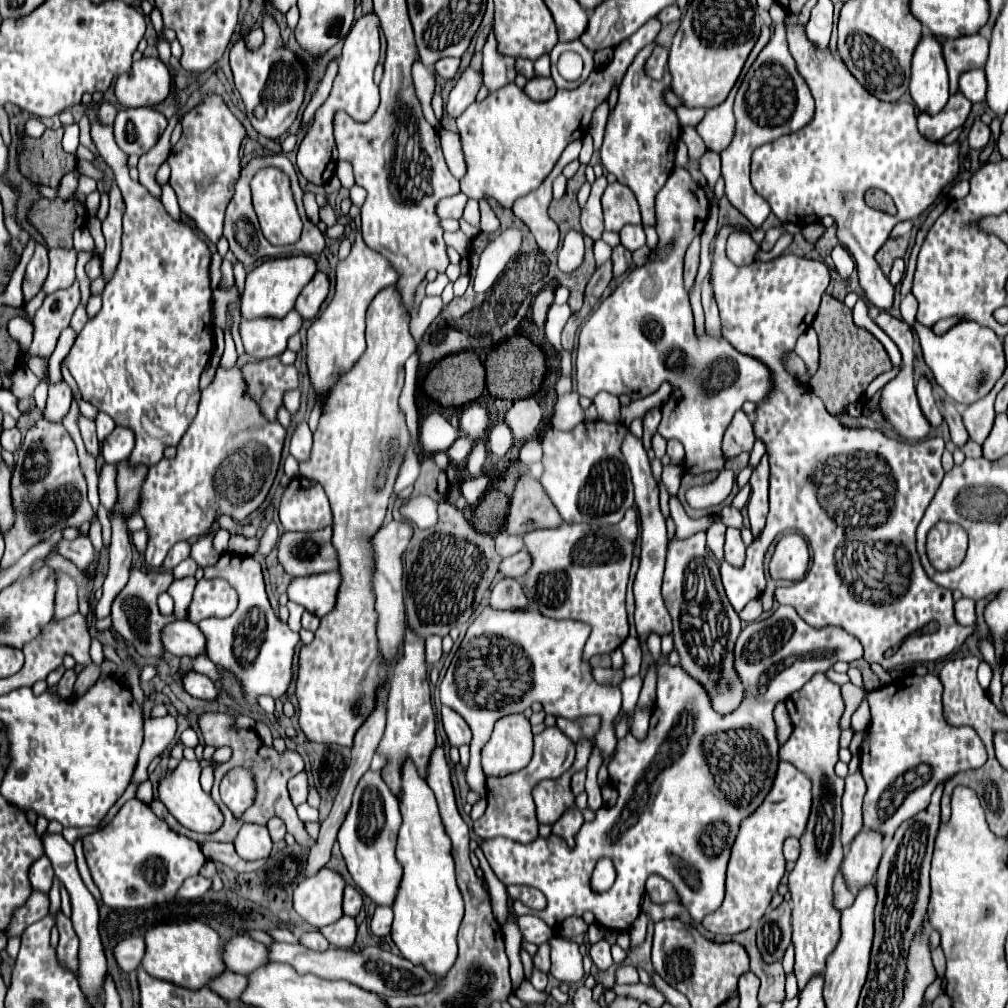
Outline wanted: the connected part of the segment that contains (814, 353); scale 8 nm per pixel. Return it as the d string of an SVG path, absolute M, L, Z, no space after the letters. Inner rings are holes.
M805 330L805 334L797 340L795 344L795 354L801 356L809 368L809 376L799 378L799 382L809 384L811 374L815 374L817 370L817 362L819 362L819 350L817 350L817 334L813 330Z

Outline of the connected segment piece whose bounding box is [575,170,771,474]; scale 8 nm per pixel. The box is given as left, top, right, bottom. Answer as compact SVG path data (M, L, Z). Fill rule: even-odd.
M675 170L667 186L657 194L657 214L659 214L659 234L665 232L665 236L675 240L673 252L667 256L667 260L659 264L645 264L641 268L635 268L629 272L629 276L617 286L617 290L605 298L599 308L583 322L579 332L579 344L577 344L577 392L587 398L595 398L601 390L611 392L615 396L627 394L631 398L643 398L647 394L653 394L663 382L671 384L672 392L662 407L662 419L659 424L659 434L665 440L679 440L685 448L685 472L687 474L703 474L711 470L719 470L725 464L725 456L721 452L721 440L729 426L735 412L741 408L745 400L763 400L763 394L769 394L771 390L771 374L767 374L767 368L761 362L755 362L755 358L747 358L745 354L739 354L733 346L729 346L723 338L713 338L709 334L697 336L695 334L695 322L693 312L689 304L687 290L683 288L683 256L685 250L691 244L693 236L701 236L708 217L708 206L705 202L705 194L699 184L693 182L687 170Z

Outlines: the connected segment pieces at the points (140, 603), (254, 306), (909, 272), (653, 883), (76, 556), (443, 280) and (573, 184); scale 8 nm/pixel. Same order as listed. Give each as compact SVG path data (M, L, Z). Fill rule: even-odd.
M131 570L131 582L127 582L123 594L119 594L119 598L115 598L113 602L113 630L119 632L127 642L131 642L131 646L145 658L161 658L163 646L159 642L159 630L167 622L175 622L175 616L163 616L157 608L157 596L169 588L171 580L171 572L153 570L145 574L141 570Z
M309 256L275 258L275 260L267 260L261 266L253 268L245 278L245 288L243 288L241 300L239 300L241 318L245 318L245 320L263 318L263 316L283 318L287 312L293 310L293 302L295 302L299 290L311 280L311 276L315 272L317 272L317 266Z
M909 260L909 264L907 264L907 270L905 270L905 276L903 276L903 280L901 280L901 288L899 288L901 296L905 296L905 294L909 294L909 292L911 292L913 272L915 272L915 266L913 266L913 260Z
M656 874L651 875L647 879L645 889L653 903L662 904L678 900L675 889L671 886L671 883Z
M63 538L55 544L55 552L61 554L63 558L71 560L79 570L85 570L95 558L95 552L93 552L89 538L77 538L77 540Z
M445 273L438 274L437 278L426 286L427 296L440 296L442 291L449 284L450 279Z
M585 166L579 168L575 178L567 182L567 192L561 200L553 200L549 206L549 216L557 222L561 234L569 230L579 230L579 204L577 204L577 190L585 182Z

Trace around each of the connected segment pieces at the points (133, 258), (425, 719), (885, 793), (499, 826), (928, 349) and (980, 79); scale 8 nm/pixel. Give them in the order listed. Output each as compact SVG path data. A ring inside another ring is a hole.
M87 104L85 114L91 122L91 140L99 156L115 174L115 182L123 192L127 210L123 214L123 252L115 270L115 278L105 286L101 298L101 312L85 324L77 334L65 364L75 378L83 400L93 404L99 412L109 414L117 426L131 428L135 432L135 452L139 456L163 458L167 446L177 446L189 424L193 422L199 406L199 376L211 358L211 288L209 288L209 246L187 224L173 220L163 208L161 200L151 196L145 186L131 180L127 168L127 154L115 144L113 126L99 122L99 106Z
M411 628L405 632L403 658L393 668L393 680L387 700L387 726L383 738L375 750L375 754L385 756L387 764L381 770L381 778L389 786L389 790L401 800L401 768L411 758L417 766L421 778L427 778L427 766L431 760L431 752L435 748L435 714L431 706L431 690L427 680L427 664L423 654L423 638L419 638Z
M909 674L909 676L893 680L881 690L871 690L867 694L867 702L871 708L871 722L867 726L865 740L859 752L861 774L867 784L867 792L863 800L863 828L865 830L875 830L883 834L883 838L893 838L895 830L907 818L925 810L937 784L947 782L959 772L979 768L987 760L985 746L983 742L979 742L979 736L975 734L975 730L967 726L957 728L945 720L941 692L943 692L943 684L939 682L935 674L925 674L925 676Z
M545 728L541 734L535 736L535 752L531 762L519 770L513 772L509 776L503 778L487 778L487 810L485 814L473 822L473 832L481 838L495 838L495 836L503 836L503 838L511 838L515 842L533 842L537 838L537 816L535 816L535 804L531 798L533 788L547 778L559 778L563 772L567 772L571 768L575 760L575 746L573 742L557 728Z
M915 320L913 330L919 338L923 360L931 368L937 384L947 392L951 400L959 404L969 406L971 402L987 396L1005 370L1003 342L995 336L993 330L987 330L985 326L979 326L975 322L959 322L945 334L937 336L931 328Z
M981 68L967 70L959 76L959 92L969 100L969 102L983 102L985 92L987 92L987 80L985 72Z

